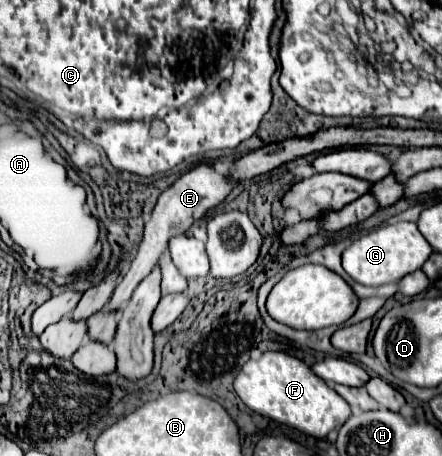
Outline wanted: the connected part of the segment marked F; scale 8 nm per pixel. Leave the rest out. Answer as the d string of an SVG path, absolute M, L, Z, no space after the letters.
M251 347L249 355L249 360L235 377L233 387L251 411L317 439L323 439L329 431L339 429L349 419L351 409L347 401L297 357L281 351L262 352L257 347Z

